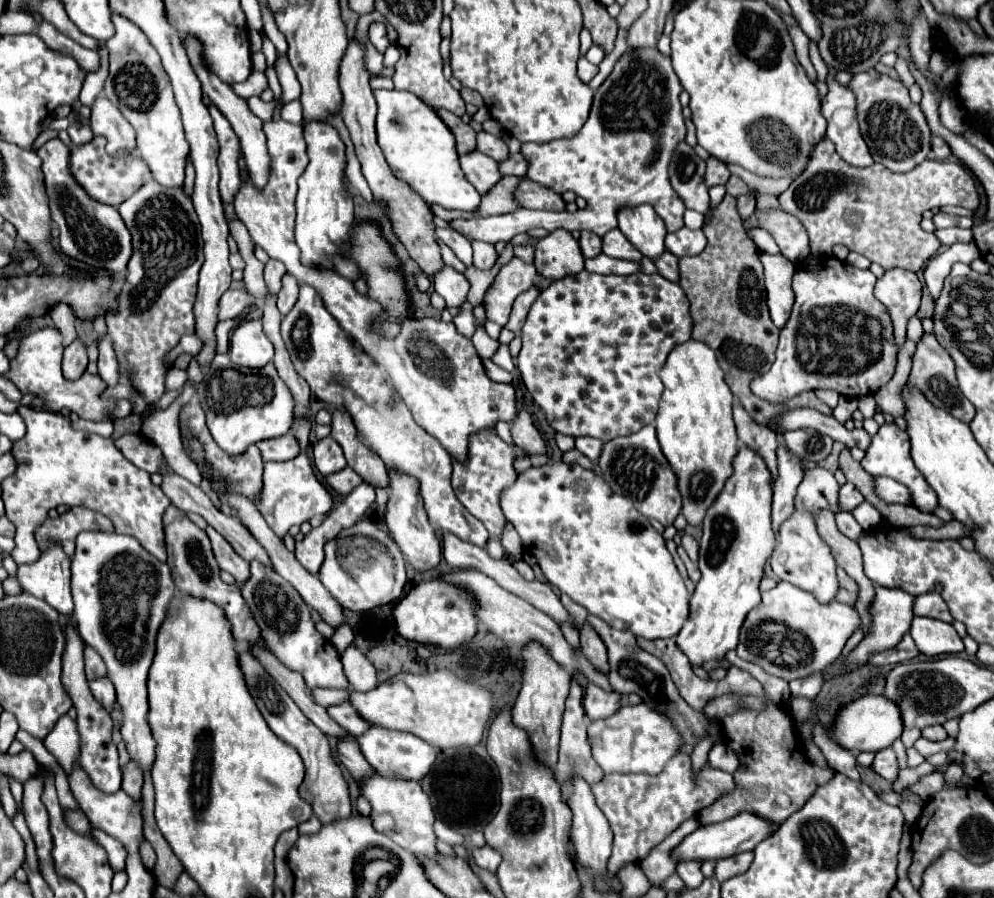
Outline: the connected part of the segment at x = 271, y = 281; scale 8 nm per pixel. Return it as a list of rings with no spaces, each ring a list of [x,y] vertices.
[[[269,259],[265,263],[265,283],[271,293],[277,293],[281,289],[281,277],[285,275],[285,265],[281,261]]]

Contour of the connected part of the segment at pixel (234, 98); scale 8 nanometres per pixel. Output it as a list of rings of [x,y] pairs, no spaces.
[[[187,37],[185,39],[185,49],[187,49],[187,55],[191,59],[191,65],[193,65],[193,71],[195,75],[199,77],[201,81],[201,87],[203,87],[203,93],[209,95],[209,99],[219,107],[219,111],[229,119],[233,131],[237,133],[239,141],[241,141],[241,151],[243,151],[243,157],[245,157],[245,163],[247,163],[247,169],[251,173],[251,179],[257,187],[263,187],[267,183],[267,173],[269,173],[269,153],[267,153],[267,145],[265,145],[265,133],[263,133],[263,121],[259,117],[255,117],[251,113],[251,109],[247,107],[247,101],[243,97],[239,97],[231,85],[227,85],[225,81],[221,81],[203,61],[203,47],[201,47],[201,41],[195,39],[195,37]]]

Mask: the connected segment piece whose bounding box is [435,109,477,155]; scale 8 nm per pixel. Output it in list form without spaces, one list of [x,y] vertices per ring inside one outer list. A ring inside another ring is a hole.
[[[435,109],[435,113],[441,117],[441,121],[443,121],[443,123],[451,129],[451,133],[455,135],[457,153],[459,153],[459,155],[465,155],[465,153],[475,151],[477,133],[475,133],[467,123],[463,123],[457,115],[453,115],[453,113],[449,113],[449,111],[443,111],[443,109]]]

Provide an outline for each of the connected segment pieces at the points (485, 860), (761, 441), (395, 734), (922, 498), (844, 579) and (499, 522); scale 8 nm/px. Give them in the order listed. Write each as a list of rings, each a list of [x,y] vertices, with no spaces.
[[[487,845],[481,847],[481,849],[475,849],[473,851],[473,857],[475,857],[475,861],[477,861],[477,865],[481,869],[487,869],[491,873],[495,873],[497,867],[499,867],[499,863],[501,863],[501,855],[495,849],[487,847]]]
[[[739,401],[733,403],[733,417],[735,417],[735,425],[737,425],[737,435],[739,441],[749,445],[751,449],[755,449],[757,453],[763,455],[767,467],[773,473],[773,479],[777,479],[777,435],[767,429],[765,425],[759,425],[751,419],[751,415],[743,409],[743,405],[739,405]]]
[[[373,727],[371,731],[357,737],[357,743],[361,747],[361,753],[369,761],[369,765],[387,777],[403,777],[403,779],[419,781],[429,773],[431,765],[437,759],[437,749],[431,747],[429,743],[425,743],[423,739],[413,737],[411,733],[399,733],[399,731],[391,731],[391,729]]]
[[[885,423],[877,435],[873,437],[863,461],[861,461],[863,469],[875,477],[879,475],[885,475],[885,477],[891,477],[903,485],[907,485],[911,489],[911,497],[913,497],[913,505],[923,511],[923,513],[931,513],[935,507],[937,507],[937,495],[935,491],[931,489],[931,485],[925,481],[925,477],[917,471],[917,467],[913,465],[913,459],[911,459],[911,443],[909,443],[909,437],[905,431],[901,431],[897,425],[889,425]]]
[[[837,569],[837,581],[839,581],[839,593],[835,599],[843,601],[847,605],[853,605],[857,601],[857,593],[859,593],[857,583],[843,569]]]
[[[491,429],[473,433],[469,437],[469,449],[467,449],[467,459],[465,461],[453,461],[453,489],[457,499],[465,505],[465,509],[477,517],[485,529],[491,535],[499,535],[503,533],[507,519],[503,517],[503,511],[499,507],[499,495],[501,491],[511,485],[517,479],[517,473],[513,469],[513,461],[523,457],[527,453],[523,453],[523,449],[519,449],[517,445],[507,445],[505,441],[499,439],[499,435]]]

